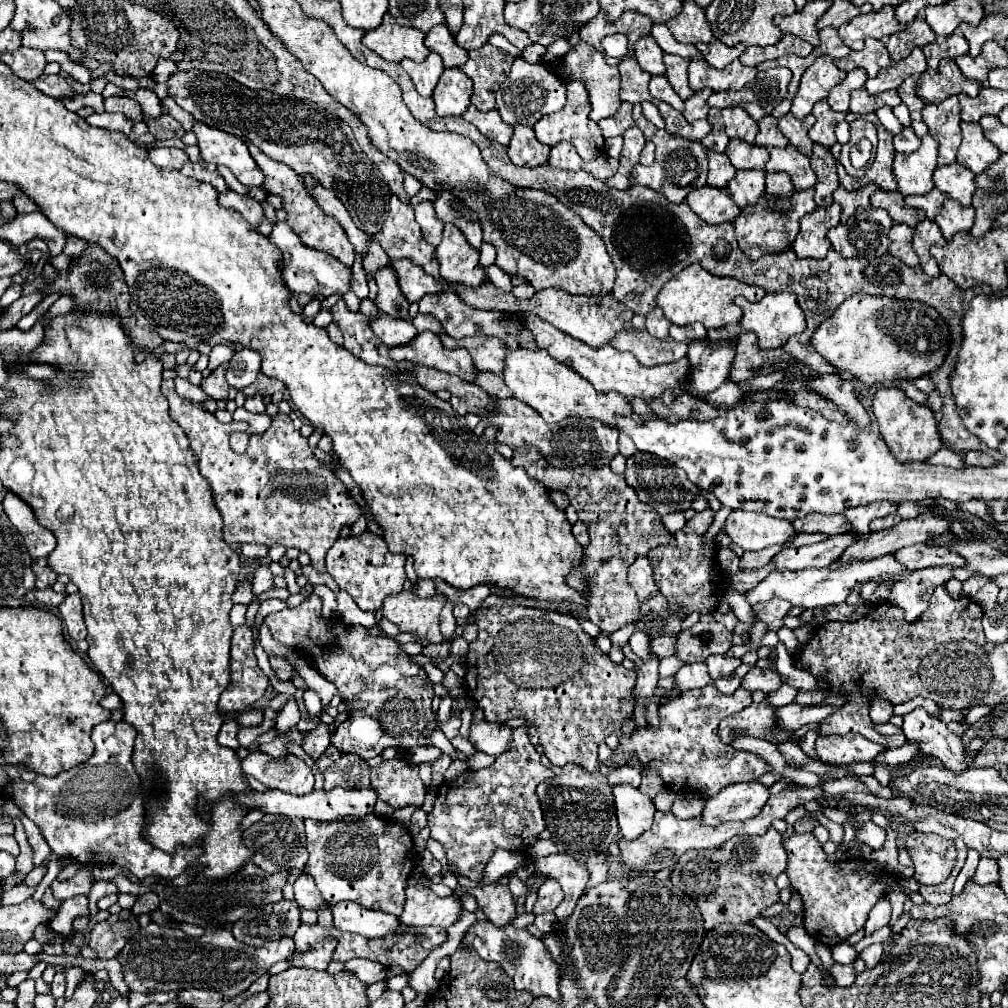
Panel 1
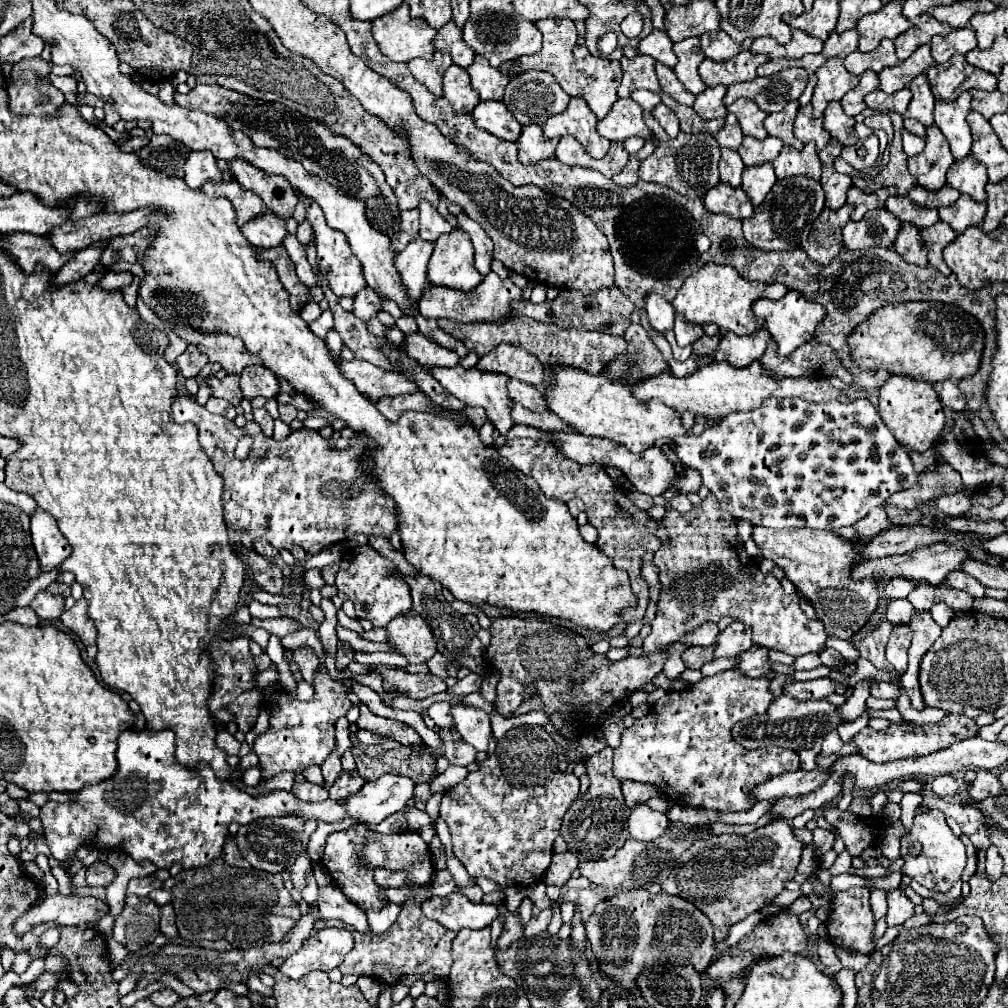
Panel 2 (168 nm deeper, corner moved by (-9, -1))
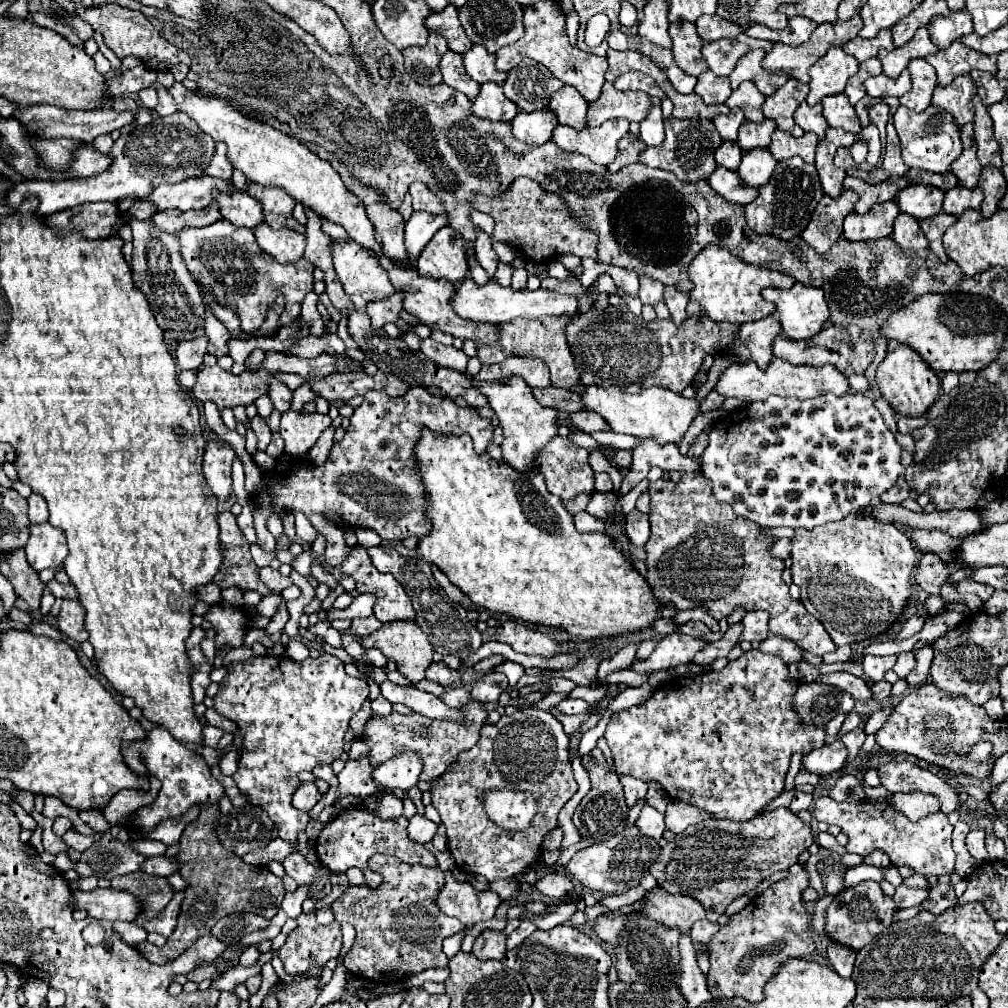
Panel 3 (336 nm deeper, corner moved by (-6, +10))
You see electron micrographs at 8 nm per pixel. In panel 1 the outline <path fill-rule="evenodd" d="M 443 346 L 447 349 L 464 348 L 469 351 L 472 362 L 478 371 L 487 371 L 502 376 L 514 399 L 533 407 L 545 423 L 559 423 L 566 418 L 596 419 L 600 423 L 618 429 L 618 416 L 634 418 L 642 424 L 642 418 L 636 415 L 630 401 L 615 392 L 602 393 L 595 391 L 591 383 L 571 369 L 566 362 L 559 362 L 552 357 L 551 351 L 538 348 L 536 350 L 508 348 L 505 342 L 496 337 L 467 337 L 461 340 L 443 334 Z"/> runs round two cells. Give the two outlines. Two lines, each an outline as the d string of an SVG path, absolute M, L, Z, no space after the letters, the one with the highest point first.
M446 334L440 338L447 349L467 349L478 371L491 372L497 376L504 373L504 357L508 346L501 339L475 336L458 340Z
M507 348L502 379L508 390L512 391L514 399L533 407L548 424L559 423L566 418L589 418L596 419L611 429L618 429L618 416L631 417L642 424L643 419L634 413L630 401L624 399L623 395L595 391L591 383L573 371L568 363L555 360L551 351L545 349Z

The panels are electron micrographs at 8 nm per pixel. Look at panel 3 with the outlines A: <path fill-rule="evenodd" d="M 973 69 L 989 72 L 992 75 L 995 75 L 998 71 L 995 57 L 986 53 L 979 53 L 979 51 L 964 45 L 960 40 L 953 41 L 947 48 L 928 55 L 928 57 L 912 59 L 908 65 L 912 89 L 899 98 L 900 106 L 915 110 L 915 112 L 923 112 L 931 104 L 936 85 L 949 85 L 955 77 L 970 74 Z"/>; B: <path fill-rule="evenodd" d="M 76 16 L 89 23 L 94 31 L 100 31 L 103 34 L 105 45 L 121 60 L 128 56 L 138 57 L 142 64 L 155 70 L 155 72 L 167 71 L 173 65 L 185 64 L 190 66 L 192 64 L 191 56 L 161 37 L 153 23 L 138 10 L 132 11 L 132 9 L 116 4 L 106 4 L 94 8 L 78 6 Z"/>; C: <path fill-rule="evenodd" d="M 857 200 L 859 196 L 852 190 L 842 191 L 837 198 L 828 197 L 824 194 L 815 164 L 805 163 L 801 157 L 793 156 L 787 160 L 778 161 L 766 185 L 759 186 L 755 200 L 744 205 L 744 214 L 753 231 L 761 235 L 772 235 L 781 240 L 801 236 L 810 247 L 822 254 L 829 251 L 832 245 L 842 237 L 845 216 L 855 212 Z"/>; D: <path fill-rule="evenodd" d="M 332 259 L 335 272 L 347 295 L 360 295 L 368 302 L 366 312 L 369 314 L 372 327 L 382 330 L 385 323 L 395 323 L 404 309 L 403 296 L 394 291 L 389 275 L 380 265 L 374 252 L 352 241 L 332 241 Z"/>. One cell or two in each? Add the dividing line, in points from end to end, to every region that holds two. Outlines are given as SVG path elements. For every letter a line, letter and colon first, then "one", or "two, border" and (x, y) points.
A: two, border (925, 58), (935, 70), (938, 84)
B: one
C: two, border (824, 194), (814, 206), (813, 212), (800, 235)
D: two, border (395, 293), (381, 298), (368, 302)

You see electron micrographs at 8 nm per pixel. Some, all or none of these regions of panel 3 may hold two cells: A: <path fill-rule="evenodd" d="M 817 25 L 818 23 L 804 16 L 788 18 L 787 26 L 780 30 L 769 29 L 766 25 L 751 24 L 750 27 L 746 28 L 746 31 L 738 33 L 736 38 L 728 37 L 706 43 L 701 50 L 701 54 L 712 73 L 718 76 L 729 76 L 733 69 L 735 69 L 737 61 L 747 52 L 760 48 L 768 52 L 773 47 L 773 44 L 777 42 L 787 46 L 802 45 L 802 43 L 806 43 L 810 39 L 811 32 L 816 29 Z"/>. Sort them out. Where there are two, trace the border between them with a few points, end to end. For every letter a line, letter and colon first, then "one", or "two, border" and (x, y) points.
A: two, border (744, 31), (748, 36), (768, 40), (772, 44)

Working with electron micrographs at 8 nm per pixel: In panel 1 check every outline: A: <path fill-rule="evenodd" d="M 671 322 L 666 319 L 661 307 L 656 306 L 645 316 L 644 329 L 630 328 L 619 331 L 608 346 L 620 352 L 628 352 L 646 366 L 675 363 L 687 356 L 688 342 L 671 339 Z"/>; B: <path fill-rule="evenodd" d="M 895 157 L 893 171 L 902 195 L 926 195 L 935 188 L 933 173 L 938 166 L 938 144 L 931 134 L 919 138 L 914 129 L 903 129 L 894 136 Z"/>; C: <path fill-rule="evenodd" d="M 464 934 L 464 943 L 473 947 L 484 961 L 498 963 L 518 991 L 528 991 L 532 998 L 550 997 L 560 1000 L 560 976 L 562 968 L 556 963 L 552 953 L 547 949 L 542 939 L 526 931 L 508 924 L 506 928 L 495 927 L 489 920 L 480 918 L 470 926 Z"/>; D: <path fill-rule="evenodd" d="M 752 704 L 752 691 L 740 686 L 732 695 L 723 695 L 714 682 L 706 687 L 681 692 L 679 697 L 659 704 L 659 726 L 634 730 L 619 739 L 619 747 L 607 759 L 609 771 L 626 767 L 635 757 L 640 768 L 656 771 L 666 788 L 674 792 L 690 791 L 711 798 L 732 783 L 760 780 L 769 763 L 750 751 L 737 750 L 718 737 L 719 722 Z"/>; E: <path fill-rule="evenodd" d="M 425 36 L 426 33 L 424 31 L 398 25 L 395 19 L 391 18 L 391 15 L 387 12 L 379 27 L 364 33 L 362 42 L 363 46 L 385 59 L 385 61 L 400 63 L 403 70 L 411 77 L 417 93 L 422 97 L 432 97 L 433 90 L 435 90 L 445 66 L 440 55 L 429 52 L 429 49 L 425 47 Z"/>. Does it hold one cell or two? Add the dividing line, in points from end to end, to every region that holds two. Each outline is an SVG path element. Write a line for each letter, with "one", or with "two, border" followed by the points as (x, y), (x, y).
A: two, border (646, 328), (649, 333), (656, 337), (668, 337)
B: two, border (921, 138), (915, 150), (911, 152), (896, 152)
C: one
D: one
E: two, border (429, 52), (422, 61), (403, 58), (399, 62)

